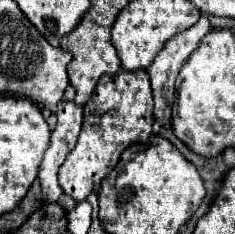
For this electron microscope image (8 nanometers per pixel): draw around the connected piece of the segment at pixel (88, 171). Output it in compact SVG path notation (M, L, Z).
M120 70L114 76L102 76L94 94L84 104L84 126L78 136L74 150L66 156L60 168L60 186L76 202L88 198L96 184L112 172L118 164L120 154L136 142L146 142L152 132L154 114L152 114L152 88L148 74L144 70L126 72Z

